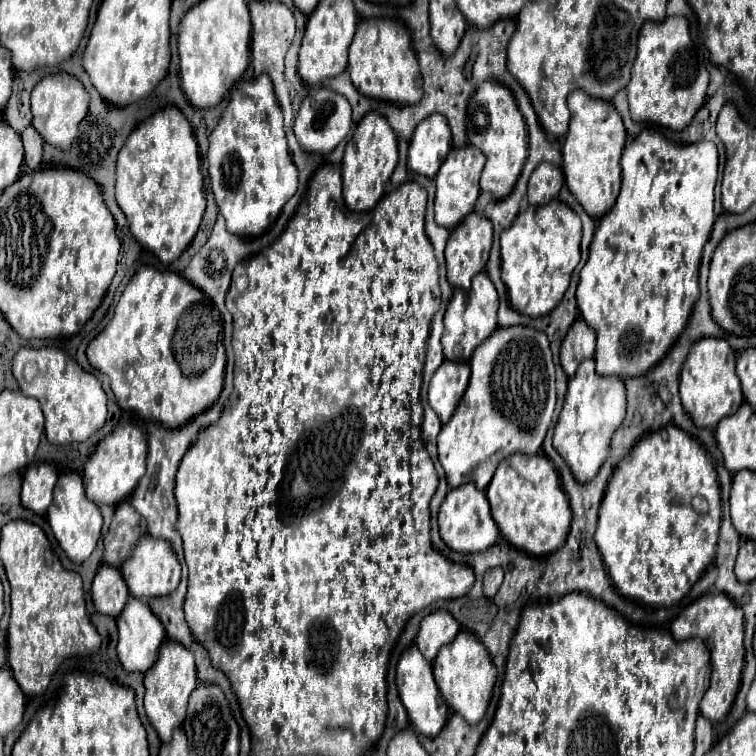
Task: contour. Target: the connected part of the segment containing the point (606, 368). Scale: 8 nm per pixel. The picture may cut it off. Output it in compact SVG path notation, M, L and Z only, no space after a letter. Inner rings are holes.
M655 130L641 132L621 156L623 184L609 214L599 220L589 248L589 260L581 270L577 306L583 320L597 334L595 364L601 376L643 376L647 374L683 332L693 304L699 298L699 262L705 242L711 236L715 212L713 190L717 182L719 156L713 142L679 146Z

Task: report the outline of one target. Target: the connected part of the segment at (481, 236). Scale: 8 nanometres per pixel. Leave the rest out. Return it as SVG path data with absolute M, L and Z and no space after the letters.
M471 212L459 226L451 230L445 248L445 260L447 260L447 280L453 288L461 288L461 290L471 288L471 278L479 274L489 260L491 242L493 242L493 226L485 216L477 212Z

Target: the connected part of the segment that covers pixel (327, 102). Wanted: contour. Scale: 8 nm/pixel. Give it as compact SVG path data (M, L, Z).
M317 88L311 90L311 94L301 102L299 114L293 122L293 132L301 144L303 150L315 152L315 154L329 154L337 148L337 144L349 134L351 130L351 104L345 96L339 96L337 92L329 88Z

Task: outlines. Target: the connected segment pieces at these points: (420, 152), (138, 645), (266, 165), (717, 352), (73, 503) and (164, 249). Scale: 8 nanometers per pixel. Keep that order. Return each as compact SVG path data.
M441 114L427 116L409 142L407 168L421 176L433 178L451 150L451 130Z
M131 598L125 604L121 616L117 618L117 626L119 626L117 654L119 654L123 670L125 672L147 672L147 668L151 668L151 664L155 664L155 656L159 656L159 644L163 644L163 640L165 640L163 624L151 612L151 608L147 608L147 604L143 600Z
M267 74L239 84L231 92L229 106L209 136L209 186L215 194L219 212L227 222L227 230L237 236L259 236L281 214L285 202L297 192L297 166L291 160L287 138L283 132L283 114L277 104L273 84Z
M701 338L691 346L681 370L679 396L697 428L715 428L723 416L731 416L731 412L739 410L743 392L735 374L735 352L723 338Z
M63 472L59 476L55 492L53 492L53 504L47 510L47 520L53 528L53 534L59 546L65 550L69 560L75 564L83 564L95 550L97 540L101 538L101 526L103 526L101 510L95 502L87 500L81 476L75 472Z
M169 106L149 120L139 124L123 152L119 152L117 160L117 178L115 178L115 198L119 208L125 212L129 230L133 238L147 250L155 252L161 260L173 262L181 256L181 252L191 244L195 232L199 230L203 212L205 212L205 192L203 192L203 174L201 174L201 156L197 150L197 142L193 138L193 130L183 116L183 112L175 106Z

